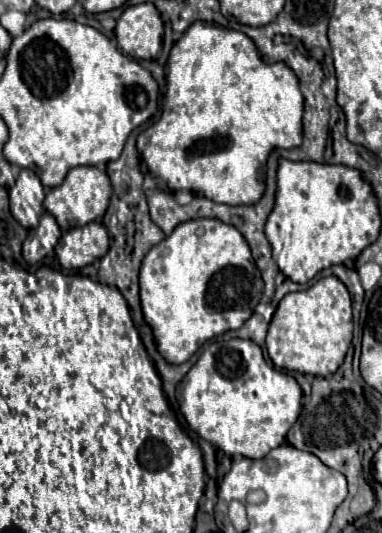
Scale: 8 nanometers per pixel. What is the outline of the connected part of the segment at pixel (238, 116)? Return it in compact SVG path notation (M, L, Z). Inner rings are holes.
M204 21L193 23L173 45L167 69L167 93L161 119L137 139L147 169L161 177L171 191L191 189L207 195L215 203L227 205L255 203L263 193L263 167L269 151L273 147L291 149L301 145L303 95L295 73L285 63L267 65L245 33Z

